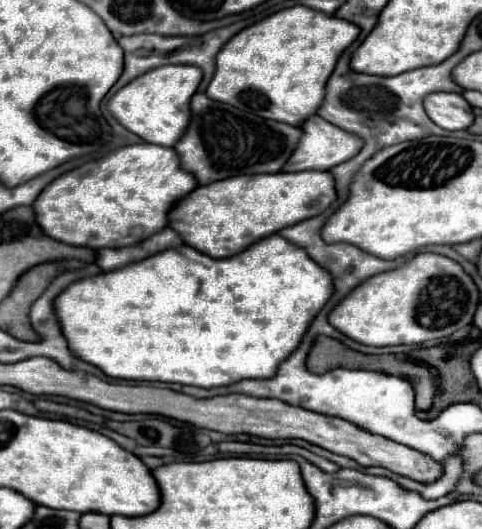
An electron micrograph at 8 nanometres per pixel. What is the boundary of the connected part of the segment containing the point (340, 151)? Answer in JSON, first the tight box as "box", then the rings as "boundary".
{"box":[283,116,363,172],"boundary":[[[319,116],[309,118],[303,126],[303,138],[297,146],[297,150],[293,152],[291,160],[285,164],[283,170],[287,172],[301,172],[301,170],[331,170],[337,164],[347,162],[347,158],[359,154],[359,150],[363,148],[363,138],[359,138],[357,134],[351,134]]]}

